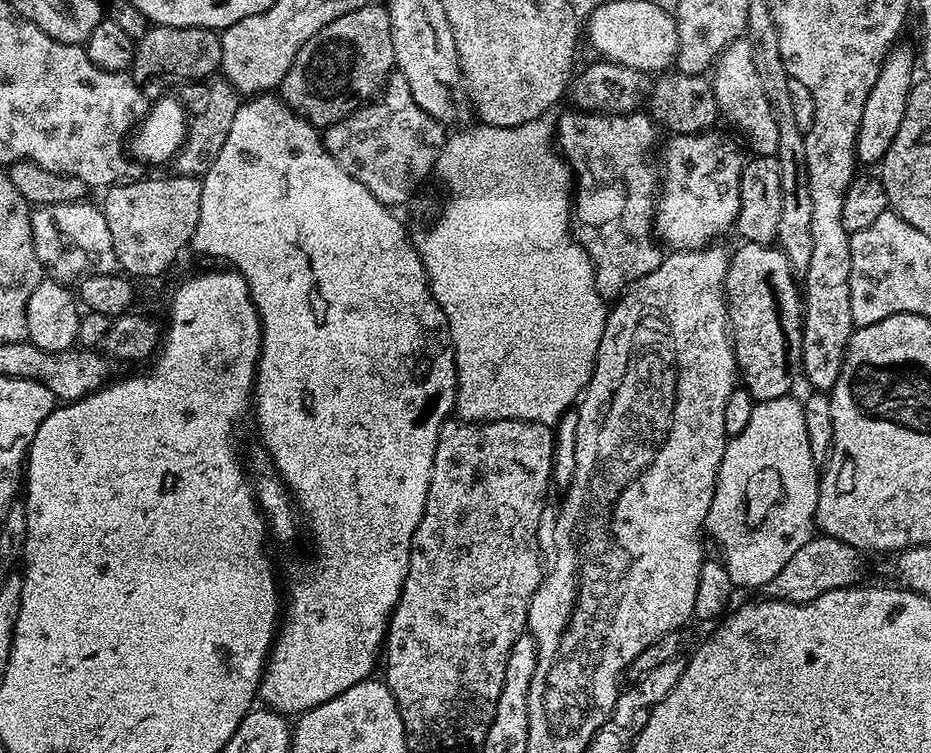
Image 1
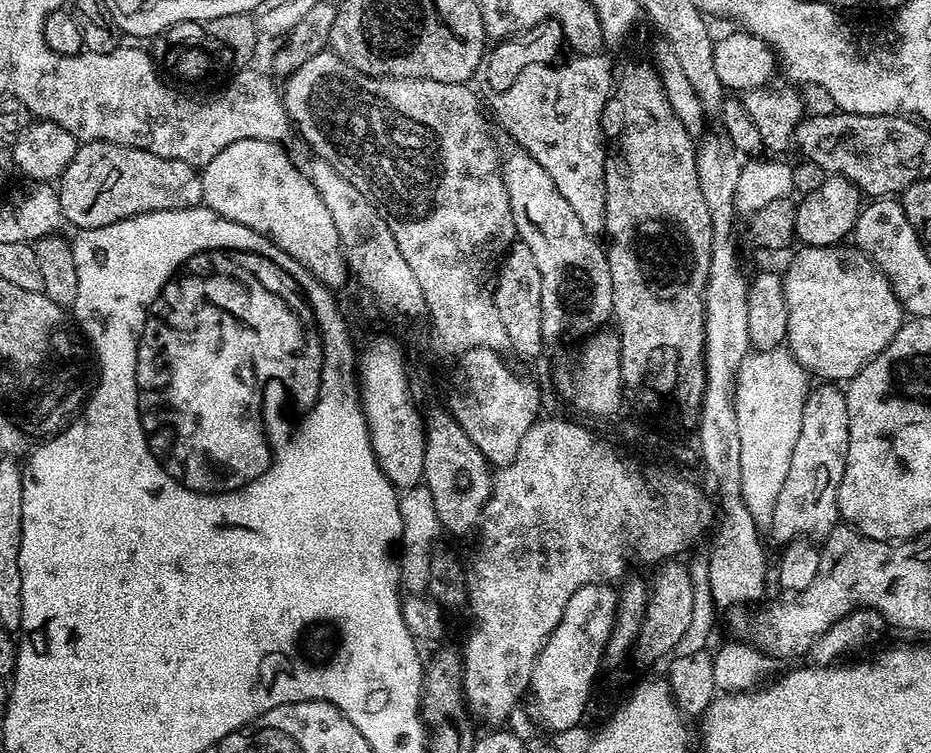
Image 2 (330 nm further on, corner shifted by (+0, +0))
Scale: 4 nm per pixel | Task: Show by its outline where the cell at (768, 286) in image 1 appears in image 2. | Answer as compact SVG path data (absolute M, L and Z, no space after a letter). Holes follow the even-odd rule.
M801 247L801 252L793 258L792 265L782 272L788 311L787 351L792 353L805 372L820 382L853 380L879 352L890 346L898 330L906 323L904 307L898 302L892 283L877 270L867 256L855 247L844 247Z

